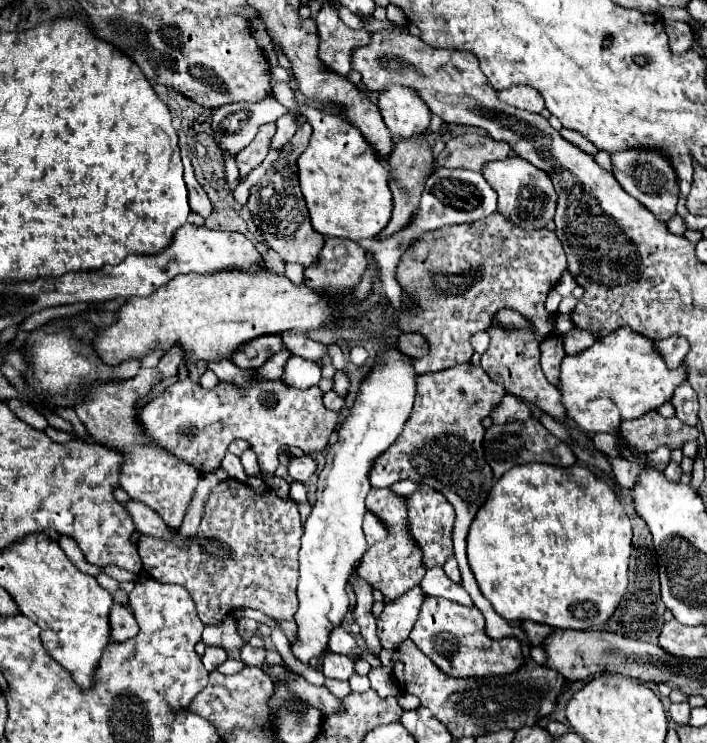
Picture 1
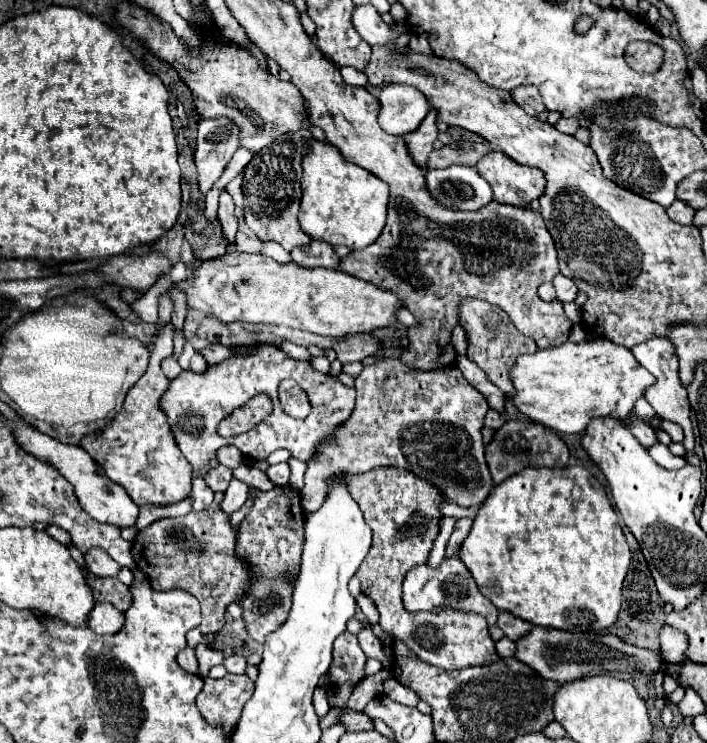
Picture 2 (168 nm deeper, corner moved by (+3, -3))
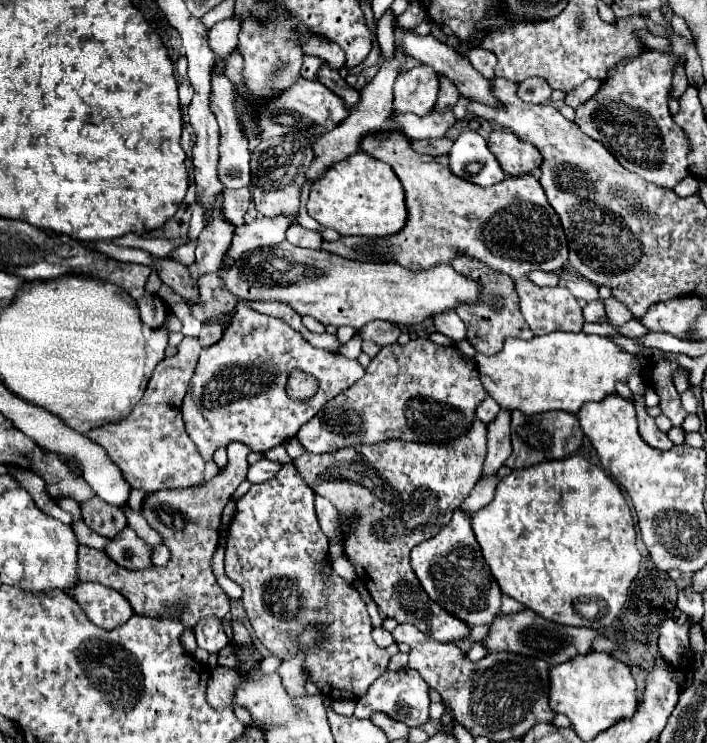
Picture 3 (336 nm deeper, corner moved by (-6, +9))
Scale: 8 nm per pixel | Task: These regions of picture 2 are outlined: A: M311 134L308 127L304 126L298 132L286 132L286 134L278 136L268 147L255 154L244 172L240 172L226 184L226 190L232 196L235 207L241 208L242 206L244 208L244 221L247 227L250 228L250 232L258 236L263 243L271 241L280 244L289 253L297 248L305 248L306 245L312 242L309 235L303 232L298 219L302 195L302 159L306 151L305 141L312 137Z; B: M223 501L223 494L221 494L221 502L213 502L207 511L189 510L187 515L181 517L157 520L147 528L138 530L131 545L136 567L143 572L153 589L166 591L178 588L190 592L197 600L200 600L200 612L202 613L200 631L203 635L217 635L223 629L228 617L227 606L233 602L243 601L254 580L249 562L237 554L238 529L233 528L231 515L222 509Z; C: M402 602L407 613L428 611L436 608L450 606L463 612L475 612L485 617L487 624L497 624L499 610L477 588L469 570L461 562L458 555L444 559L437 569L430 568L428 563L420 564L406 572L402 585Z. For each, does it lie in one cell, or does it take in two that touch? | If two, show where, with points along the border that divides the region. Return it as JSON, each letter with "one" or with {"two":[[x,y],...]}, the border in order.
{"A":{"two":[[244,172],[241,185],[242,207]]},"B":"one","C":"one"}

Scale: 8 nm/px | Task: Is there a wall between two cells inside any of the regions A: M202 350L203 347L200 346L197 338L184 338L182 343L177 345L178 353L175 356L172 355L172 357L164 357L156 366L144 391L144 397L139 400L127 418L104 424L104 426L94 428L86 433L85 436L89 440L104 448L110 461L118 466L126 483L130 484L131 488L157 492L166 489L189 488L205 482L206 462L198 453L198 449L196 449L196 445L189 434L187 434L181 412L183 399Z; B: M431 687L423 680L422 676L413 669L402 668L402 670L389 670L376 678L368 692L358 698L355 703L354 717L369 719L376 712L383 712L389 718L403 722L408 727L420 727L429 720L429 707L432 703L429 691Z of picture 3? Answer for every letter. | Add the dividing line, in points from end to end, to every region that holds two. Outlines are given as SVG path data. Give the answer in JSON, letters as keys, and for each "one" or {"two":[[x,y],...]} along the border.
{"A":"one","B":"one"}

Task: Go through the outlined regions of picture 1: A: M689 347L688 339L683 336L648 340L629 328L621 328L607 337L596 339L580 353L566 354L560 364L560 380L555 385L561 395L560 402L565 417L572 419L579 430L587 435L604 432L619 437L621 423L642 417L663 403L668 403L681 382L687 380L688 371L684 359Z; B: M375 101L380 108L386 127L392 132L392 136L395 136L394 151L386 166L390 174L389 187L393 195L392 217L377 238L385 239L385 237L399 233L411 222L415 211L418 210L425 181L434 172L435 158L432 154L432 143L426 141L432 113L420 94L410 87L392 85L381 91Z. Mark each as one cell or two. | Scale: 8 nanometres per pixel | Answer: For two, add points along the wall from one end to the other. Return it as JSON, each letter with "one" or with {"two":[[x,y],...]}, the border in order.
{"A":{"two":[[653,340],[653,350],[669,368],[677,368],[682,363],[684,364]]},"B":{"two":[[425,135],[418,134],[395,138]]}}

